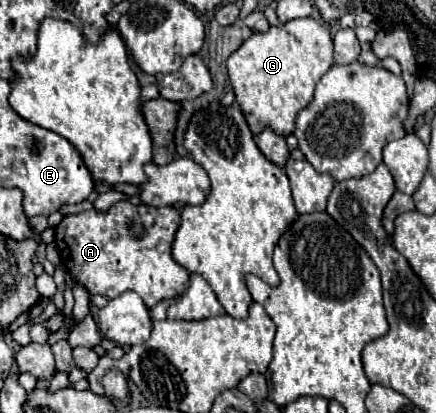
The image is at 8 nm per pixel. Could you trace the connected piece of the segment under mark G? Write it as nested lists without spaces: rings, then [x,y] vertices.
[[[303,17],[303,19],[293,19],[281,25],[271,25],[269,31],[261,33],[255,31],[227,61],[227,71],[229,79],[235,91],[235,99],[251,127],[253,133],[259,133],[263,127],[271,127],[279,135],[289,135],[295,129],[295,115],[299,109],[309,105],[313,97],[313,89],[317,81],[331,69],[333,65],[333,41],[331,33],[325,27],[325,23],[313,19],[313,17]]]

